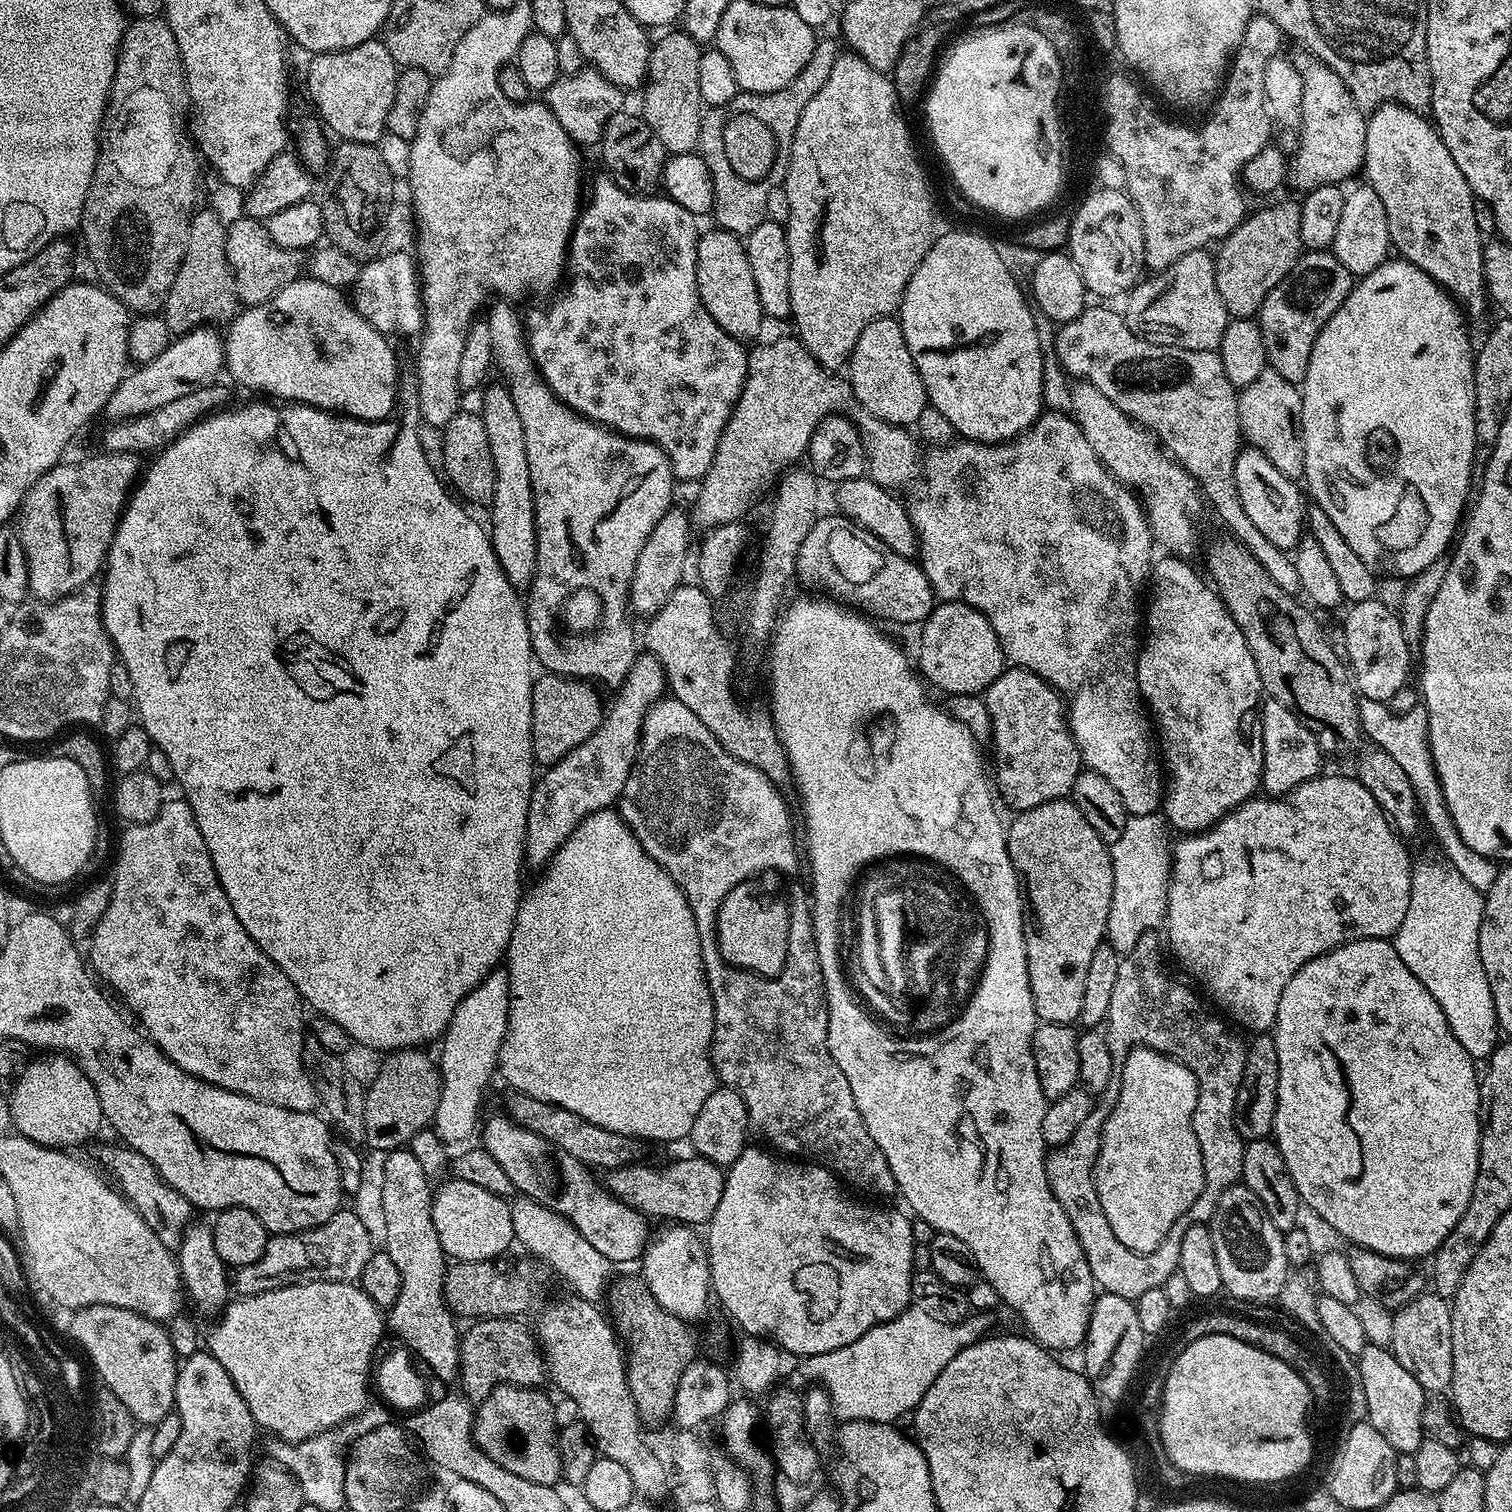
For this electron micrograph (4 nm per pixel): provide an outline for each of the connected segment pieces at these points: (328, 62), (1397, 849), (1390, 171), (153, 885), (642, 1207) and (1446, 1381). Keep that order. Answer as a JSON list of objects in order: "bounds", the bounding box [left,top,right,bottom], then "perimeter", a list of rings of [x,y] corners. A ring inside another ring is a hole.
[{"bounds":[308,38,398,145],"perimeter":[[[373,38],[340,52],[315,53],[309,60],[312,61],[308,64],[308,96],[327,131],[337,132],[341,141],[375,145],[388,127],[398,75],[398,65],[390,58],[386,46]]]},{"bounds":[1166,774,1414,1034],"perimeter":[[[1321,774],[1313,780],[1302,782],[1290,790],[1283,798],[1253,798],[1239,804],[1233,812],[1226,814],[1212,828],[1204,832],[1184,834],[1177,844],[1171,845],[1171,880],[1168,888],[1168,911],[1166,929],[1168,940],[1184,955],[1188,968],[1204,983],[1204,988],[1241,1024],[1249,1028],[1249,1033],[1264,1034],[1276,1023],[1278,1002],[1286,982],[1298,974],[1306,962],[1318,958],[1324,952],[1333,952],[1336,948],[1348,944],[1351,940],[1382,940],[1395,937],[1406,910],[1410,910],[1410,890],[1412,889],[1412,869],[1414,860],[1408,857],[1404,849],[1405,841],[1397,836],[1396,829],[1388,823],[1379,806],[1374,802],[1370,790],[1362,786],[1355,775],[1327,776]]]},{"bounds":[1363,104,1488,317],"perimeter":[[[1382,104],[1367,117],[1366,150],[1364,151],[1363,175],[1368,175],[1367,187],[1382,198],[1386,206],[1386,222],[1392,239],[1391,247],[1396,248],[1401,257],[1409,260],[1418,270],[1430,274],[1434,282],[1445,288],[1452,299],[1464,307],[1471,317],[1483,314],[1488,307],[1488,295],[1484,276],[1485,241],[1474,220],[1475,199],[1462,178],[1462,170],[1450,158],[1446,142],[1442,142],[1440,133],[1430,123],[1427,115],[1404,107],[1403,104]]]},{"bounds":[90,798,318,1111],"perimeter":[[[168,798],[160,805],[158,814],[153,820],[147,820],[144,824],[133,824],[125,829],[124,837],[120,840],[120,853],[116,856],[116,873],[110,876],[112,893],[109,906],[106,907],[106,912],[102,914],[101,920],[97,922],[90,933],[90,943],[92,942],[91,971],[109,989],[112,987],[128,1003],[129,1009],[127,1008],[127,1011],[129,1013],[136,1012],[135,1019],[148,1039],[164,1055],[169,1056],[179,1068],[186,1070],[186,1074],[219,1088],[225,1088],[262,1102],[270,1102],[274,1106],[282,1106],[286,1110],[313,1111],[318,1104],[316,1090],[298,1059],[296,1015],[299,1014],[302,1004],[300,995],[290,982],[290,978],[286,978],[286,974],[282,974],[280,967],[257,946],[254,938],[250,938],[250,934],[246,934],[246,926],[242,926],[242,922],[238,922],[238,914],[234,914],[234,910],[230,906],[230,898],[226,898],[226,890],[222,890],[220,879],[214,870],[214,862],[206,850],[206,842],[196,825],[194,810],[190,810],[187,800],[183,798],[177,798],[177,800]]]},{"bounds":[602,1154,725,1226],"perimeter":[[[695,1154],[685,1160],[676,1160],[658,1170],[633,1162],[624,1168],[613,1168],[602,1180],[603,1187],[618,1202],[638,1210],[645,1218],[657,1216],[660,1222],[677,1222],[682,1225],[704,1226],[711,1220],[718,1202],[722,1202],[725,1169],[719,1164]]]},{"bounds":[1390,1294,1454,1394],"perimeter":[[[1421,1294],[1395,1309],[1394,1338],[1390,1351],[1418,1378],[1425,1393],[1440,1394],[1452,1387],[1454,1350],[1452,1349],[1452,1310],[1449,1301],[1437,1294]]]}]

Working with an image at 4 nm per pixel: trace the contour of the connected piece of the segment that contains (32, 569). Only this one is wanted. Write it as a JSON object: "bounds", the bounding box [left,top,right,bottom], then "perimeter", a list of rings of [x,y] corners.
{"bounds":[18,451,142,602],"perimeter":[[[105,451],[102,456],[88,456],[73,464],[55,464],[24,496],[18,509],[18,531],[28,567],[28,591],[37,601],[51,602],[79,592],[86,584],[93,583],[101,575],[108,559],[112,535],[120,525],[124,505],[128,503],[133,488],[142,476],[141,457],[135,452]]]}

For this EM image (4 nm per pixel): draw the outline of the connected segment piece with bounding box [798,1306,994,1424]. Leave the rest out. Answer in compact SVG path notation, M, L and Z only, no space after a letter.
M909 1306L898 1313L893 1320L884 1324L875 1324L858 1342L850 1342L850 1346L842 1346L838 1350L830 1350L826 1354L805 1356L800 1361L799 1375L804 1375L808 1382L818 1382L819 1387L828 1392L835 1415L841 1421L869 1420L879 1424L892 1424L900 1414L917 1408L920 1399L930 1390L934 1378L946 1370L950 1358L958 1354L966 1346L983 1340L993 1331L992 1312L973 1311L961 1324L947 1324L930 1318L923 1310Z

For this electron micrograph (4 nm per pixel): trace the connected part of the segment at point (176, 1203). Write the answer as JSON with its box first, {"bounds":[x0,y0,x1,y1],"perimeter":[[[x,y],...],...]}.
{"bounds":[100,1147,194,1250],"perimeter":[[[119,1147],[104,1148],[100,1152],[101,1162],[112,1171],[111,1179],[115,1187],[119,1189],[124,1199],[136,1207],[146,1226],[150,1226],[150,1230],[158,1234],[158,1242],[162,1242],[162,1246],[173,1250],[179,1249],[184,1233],[188,1231],[194,1220],[191,1202],[161,1178],[150,1158],[142,1158],[142,1154],[138,1154],[133,1148]]]}

